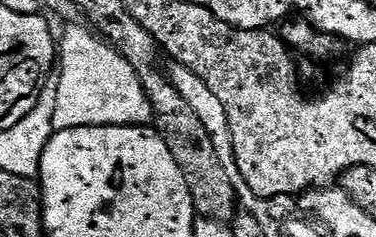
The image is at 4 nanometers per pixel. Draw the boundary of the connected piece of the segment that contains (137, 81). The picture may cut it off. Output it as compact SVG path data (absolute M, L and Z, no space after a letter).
M69 24L65 35L59 38L59 73L57 74L57 95L55 96L54 131L83 128L84 126L143 126L154 121L153 105L145 94L140 76L127 64L125 57L98 36L88 25Z

